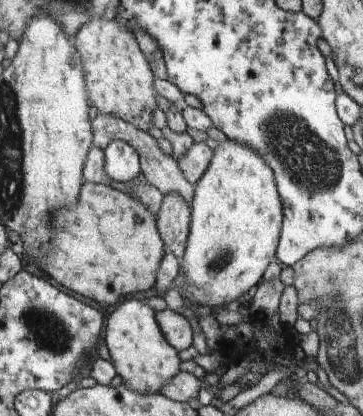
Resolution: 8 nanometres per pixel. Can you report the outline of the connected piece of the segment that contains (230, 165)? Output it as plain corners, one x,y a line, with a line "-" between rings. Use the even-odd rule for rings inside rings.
229,139
220,142
212,152
209,168
194,185
194,196
190,202
193,214
190,216
189,238
185,255
179,261
185,274
185,286
179,291
191,307
216,312
220,308
235,307
242,300
247,300
249,290
262,281
269,264
277,260
282,202
277,192
275,176
263,156
259,156
259,152

